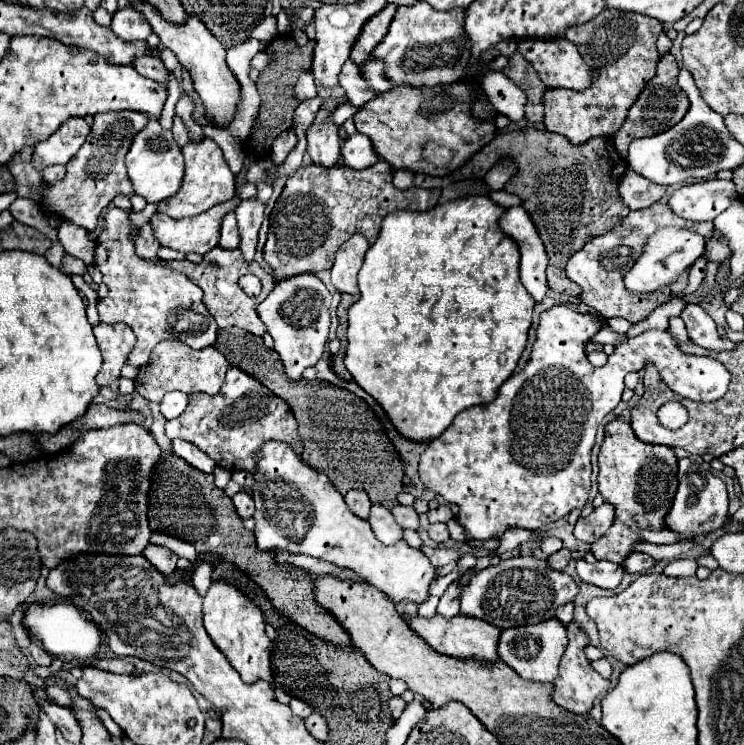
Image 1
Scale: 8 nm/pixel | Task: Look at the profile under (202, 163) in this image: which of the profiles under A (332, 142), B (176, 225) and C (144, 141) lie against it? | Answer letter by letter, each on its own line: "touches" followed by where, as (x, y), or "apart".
A: apart
B: touches (197, 214)
C: touches (181, 180)

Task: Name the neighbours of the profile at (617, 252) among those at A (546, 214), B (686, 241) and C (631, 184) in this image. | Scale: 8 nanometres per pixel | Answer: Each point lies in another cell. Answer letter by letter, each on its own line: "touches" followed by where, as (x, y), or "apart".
A: touches (581, 248)
B: touches (643, 252)
C: touches (644, 208)

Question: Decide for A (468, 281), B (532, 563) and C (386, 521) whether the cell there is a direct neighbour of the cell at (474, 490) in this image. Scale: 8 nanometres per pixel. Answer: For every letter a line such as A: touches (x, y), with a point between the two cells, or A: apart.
A: touches (468, 408)
B: apart
C: apart

